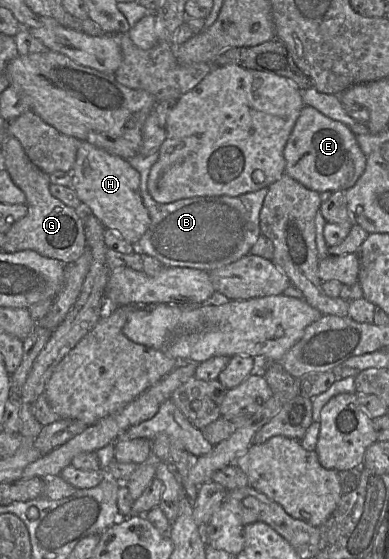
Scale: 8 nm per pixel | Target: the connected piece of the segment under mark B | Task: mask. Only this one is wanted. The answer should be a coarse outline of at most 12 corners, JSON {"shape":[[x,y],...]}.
{"shape":[[153,109],[138,153],[150,225],[136,249],[208,272],[248,255],[267,188],[157,203],[165,138]]}

